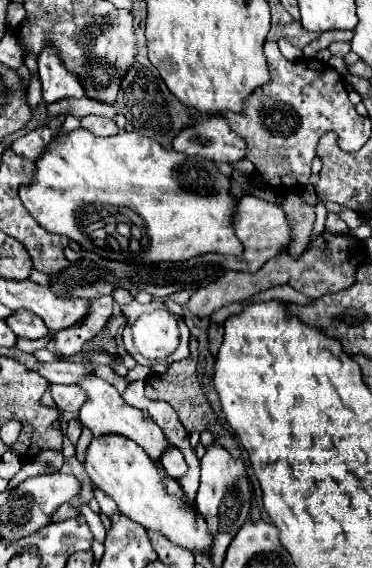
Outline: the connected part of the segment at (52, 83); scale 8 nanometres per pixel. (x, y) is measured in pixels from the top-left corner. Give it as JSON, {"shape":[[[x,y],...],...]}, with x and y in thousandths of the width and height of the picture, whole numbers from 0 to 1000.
{"shape":[[[124,83],[102,100],[102,132],[113,146],[113,164],[124,181],[145,181],[161,174],[215,174],[226,171],[226,153],[210,136],[183,129],[140,83]]]}

